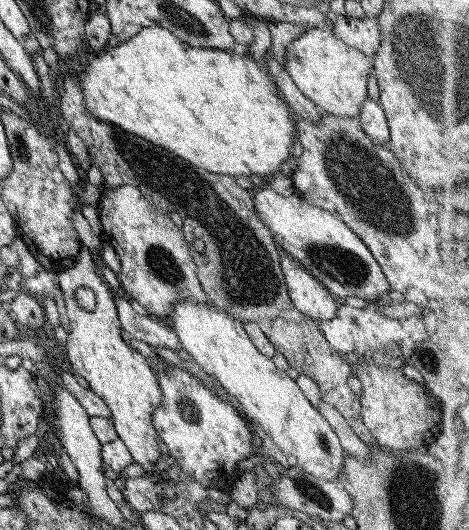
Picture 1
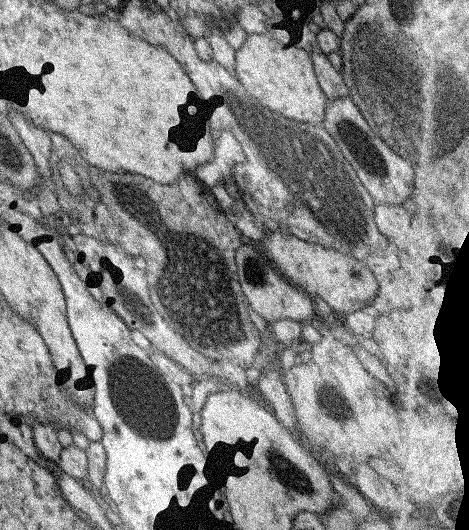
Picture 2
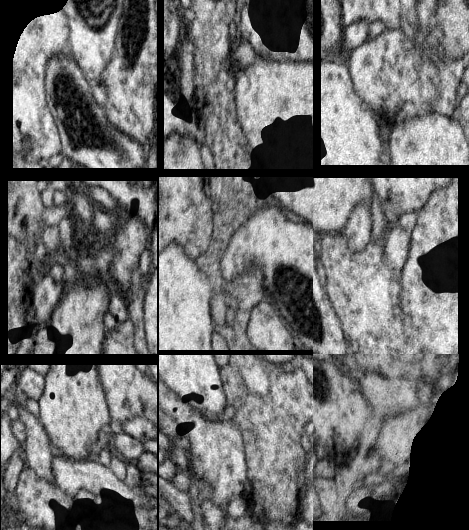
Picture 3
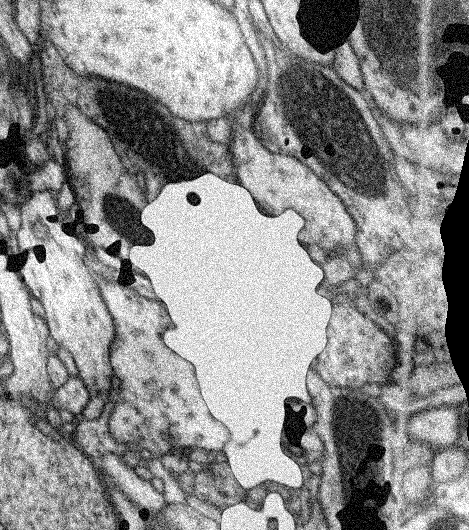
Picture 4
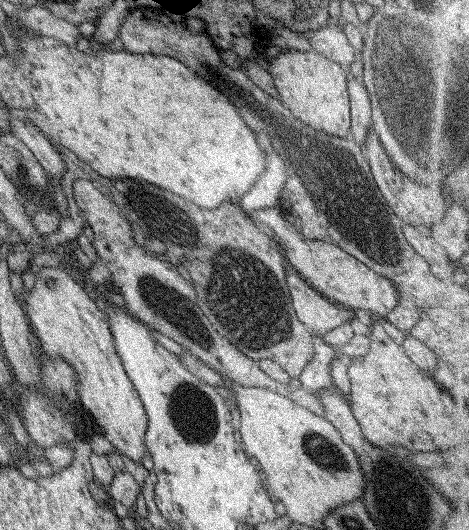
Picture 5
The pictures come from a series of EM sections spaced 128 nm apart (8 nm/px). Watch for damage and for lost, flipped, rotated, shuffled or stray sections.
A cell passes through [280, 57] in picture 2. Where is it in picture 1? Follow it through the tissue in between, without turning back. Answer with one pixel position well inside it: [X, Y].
[334, 75]

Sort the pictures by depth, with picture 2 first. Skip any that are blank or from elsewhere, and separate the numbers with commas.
2, 5, 4, 1, 3

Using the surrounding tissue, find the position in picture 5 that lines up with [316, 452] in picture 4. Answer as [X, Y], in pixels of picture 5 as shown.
[359, 523]

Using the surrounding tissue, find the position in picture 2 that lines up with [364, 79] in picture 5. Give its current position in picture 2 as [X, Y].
[344, 81]

